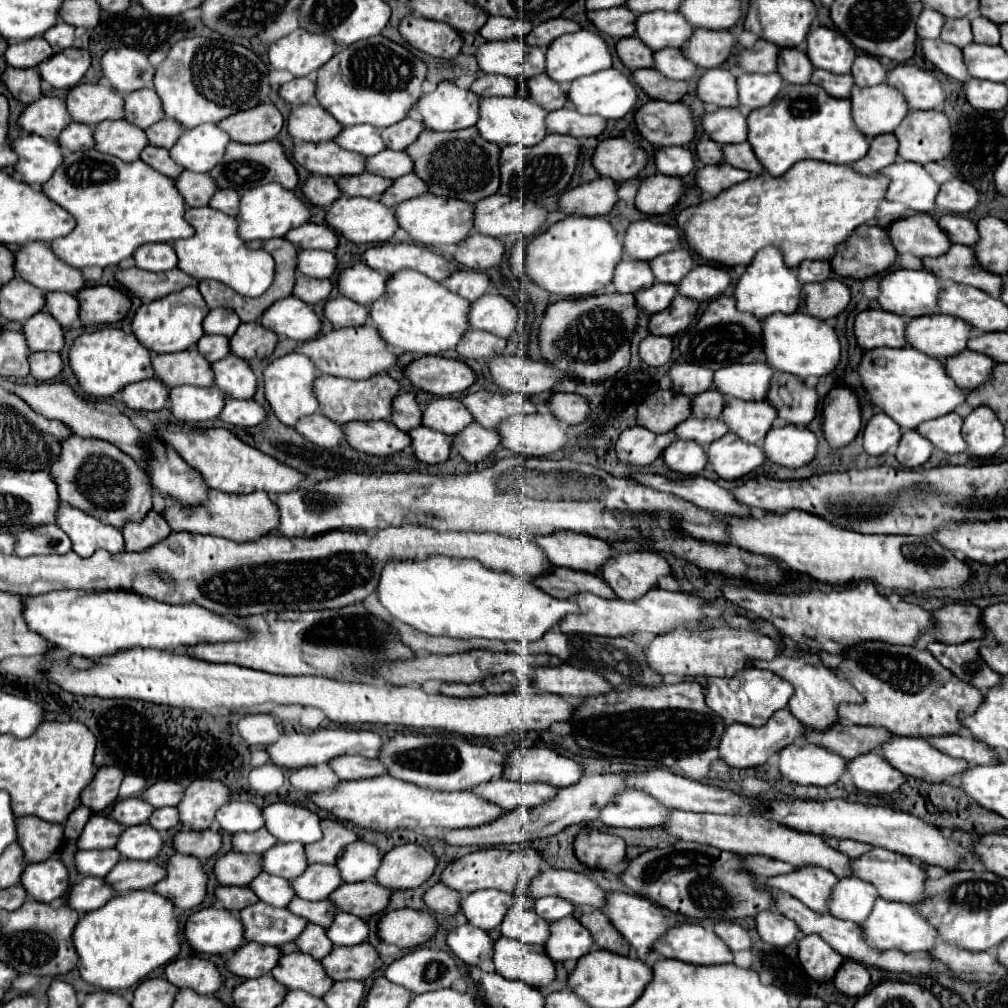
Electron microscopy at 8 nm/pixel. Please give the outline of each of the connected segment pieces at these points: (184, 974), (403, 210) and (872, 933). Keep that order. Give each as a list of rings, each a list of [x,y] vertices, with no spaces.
[[[197,956],[169,962],[169,966],[163,968],[163,974],[173,986],[191,988],[203,996],[213,996],[221,986],[221,974],[217,966]]]
[[[421,194],[413,200],[401,202],[395,208],[395,218],[399,228],[403,228],[415,244],[435,246],[435,244],[459,244],[473,230],[473,206],[457,198],[437,198],[433,194]]]
[[[877,900],[869,918],[865,918],[865,922],[859,924],[861,930],[863,930],[863,936],[865,936],[865,942],[877,950],[901,950],[905,954],[909,952],[915,952],[915,954],[921,954],[921,952],[929,952],[933,946],[935,946],[935,940],[939,938],[937,930],[925,922],[925,918],[921,914],[917,914],[917,910],[909,904],[903,904],[903,902],[887,902],[887,900]]]

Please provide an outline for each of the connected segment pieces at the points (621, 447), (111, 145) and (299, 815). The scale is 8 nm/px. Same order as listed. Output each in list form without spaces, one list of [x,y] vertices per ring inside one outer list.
[[[633,426],[625,430],[615,444],[615,452],[619,462],[631,464],[631,466],[647,466],[655,458],[661,456],[661,452],[675,440],[673,432],[667,434],[653,434],[651,430],[643,426]]]
[[[105,120],[93,126],[93,140],[95,150],[117,156],[125,162],[137,160],[141,150],[149,144],[141,128],[123,120]]]
[[[277,802],[263,808],[265,828],[279,842],[301,842],[311,844],[321,840],[323,832],[319,826],[319,816],[307,808]]]

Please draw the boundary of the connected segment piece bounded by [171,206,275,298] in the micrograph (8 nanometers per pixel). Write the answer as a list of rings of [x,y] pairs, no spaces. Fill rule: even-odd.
[[[209,206],[187,208],[185,220],[195,228],[193,238],[171,242],[179,262],[177,268],[197,280],[217,280],[233,288],[241,296],[261,296],[273,282],[275,262],[265,250],[249,250],[237,234],[237,222],[233,216],[217,212]]]

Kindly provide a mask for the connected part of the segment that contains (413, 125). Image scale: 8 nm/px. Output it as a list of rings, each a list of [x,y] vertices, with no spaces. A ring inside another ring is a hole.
[[[411,109],[405,120],[383,128],[381,138],[385,138],[385,146],[391,150],[405,150],[409,144],[417,140],[417,136],[425,130],[420,114],[416,114],[415,109]]]

